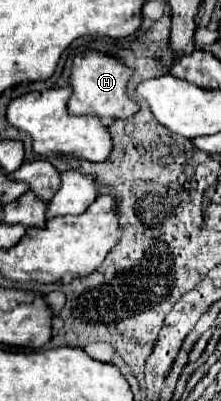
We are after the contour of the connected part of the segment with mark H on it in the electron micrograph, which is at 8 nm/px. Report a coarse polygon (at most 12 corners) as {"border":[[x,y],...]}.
{"border":[[101,51],[73,61],[71,115],[127,119],[131,69]]}

